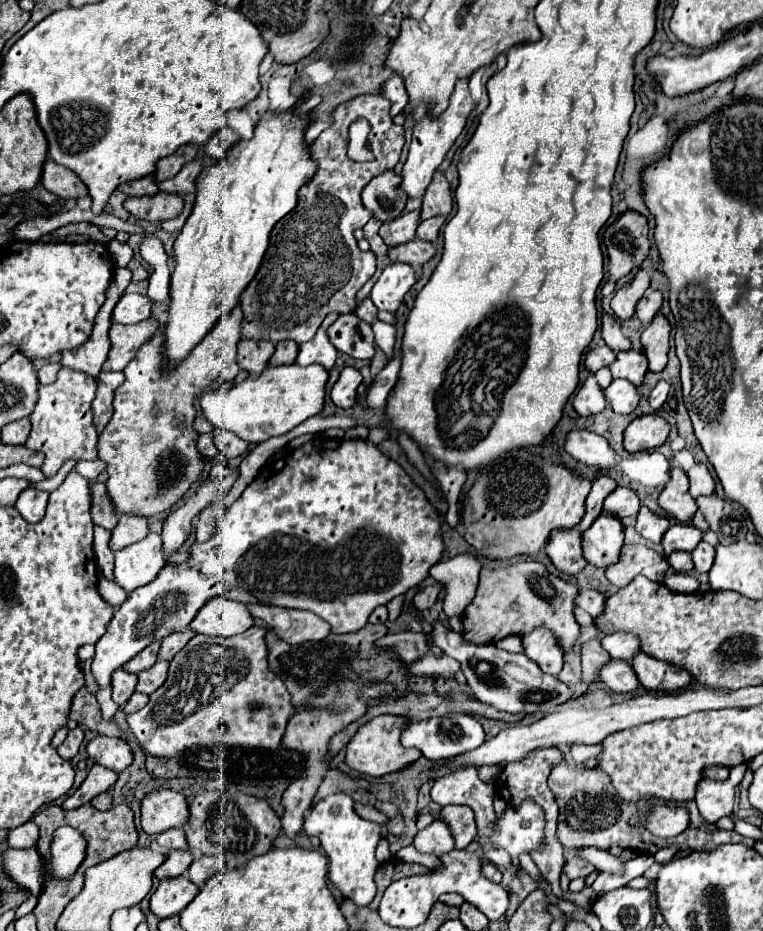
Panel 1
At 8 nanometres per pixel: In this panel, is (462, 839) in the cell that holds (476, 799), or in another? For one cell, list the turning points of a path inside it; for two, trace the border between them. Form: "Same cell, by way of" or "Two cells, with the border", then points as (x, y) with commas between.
Two cells, with the border (442, 807), (449, 805), (469, 806), (473, 810), (473, 813), (475, 814), (478, 840)

